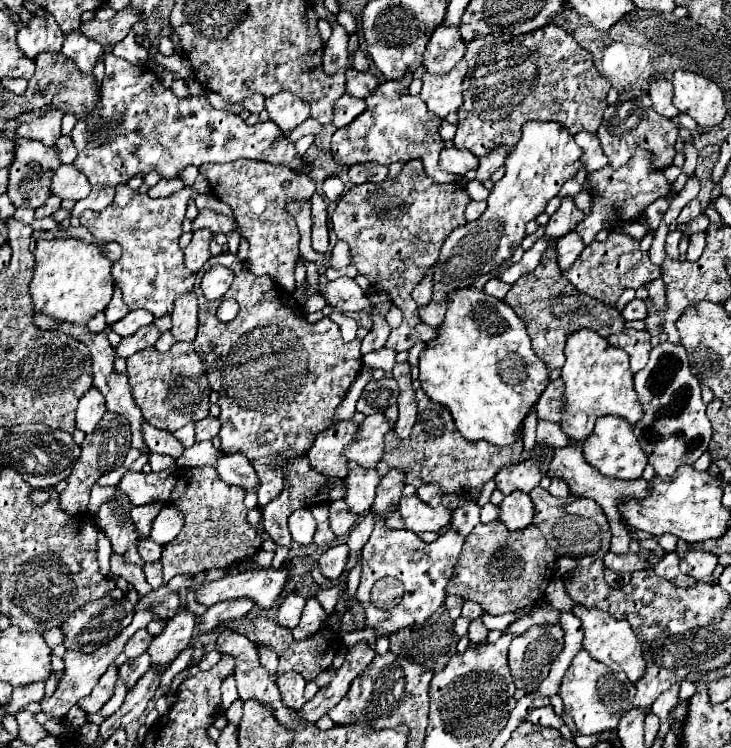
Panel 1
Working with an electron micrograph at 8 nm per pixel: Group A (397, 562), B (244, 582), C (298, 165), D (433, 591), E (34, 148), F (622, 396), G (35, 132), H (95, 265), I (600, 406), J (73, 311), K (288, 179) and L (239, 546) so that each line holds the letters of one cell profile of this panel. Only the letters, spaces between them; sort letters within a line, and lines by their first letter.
A D
B
C
E
F I
G
H J
K
L

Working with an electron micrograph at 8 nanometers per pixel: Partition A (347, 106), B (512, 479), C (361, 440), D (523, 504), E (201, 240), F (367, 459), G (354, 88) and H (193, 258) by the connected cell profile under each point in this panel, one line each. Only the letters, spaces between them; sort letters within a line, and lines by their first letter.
A
B
C F
D
E H
G

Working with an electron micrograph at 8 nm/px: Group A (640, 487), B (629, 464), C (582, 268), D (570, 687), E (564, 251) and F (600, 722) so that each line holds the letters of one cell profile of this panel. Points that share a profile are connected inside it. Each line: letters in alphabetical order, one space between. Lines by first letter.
A
B
C
D F
E

